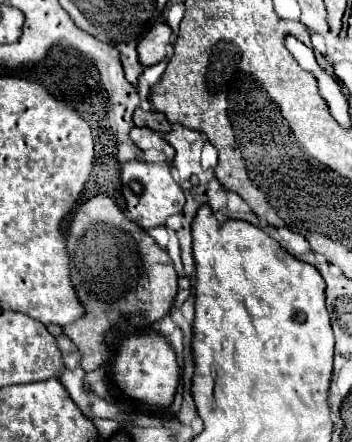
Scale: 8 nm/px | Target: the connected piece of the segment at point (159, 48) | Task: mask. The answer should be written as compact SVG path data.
M164 22L152 26L148 36L138 44L138 60L142 66L154 66L166 58L166 46L170 44L172 28Z

